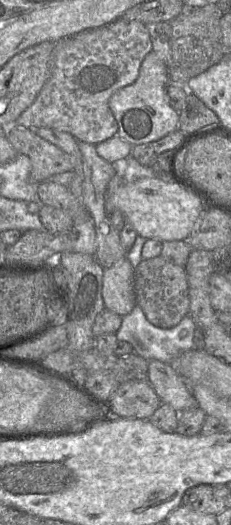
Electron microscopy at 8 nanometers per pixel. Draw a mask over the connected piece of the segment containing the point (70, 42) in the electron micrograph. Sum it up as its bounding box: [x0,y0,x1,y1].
[16,18,152,145]

